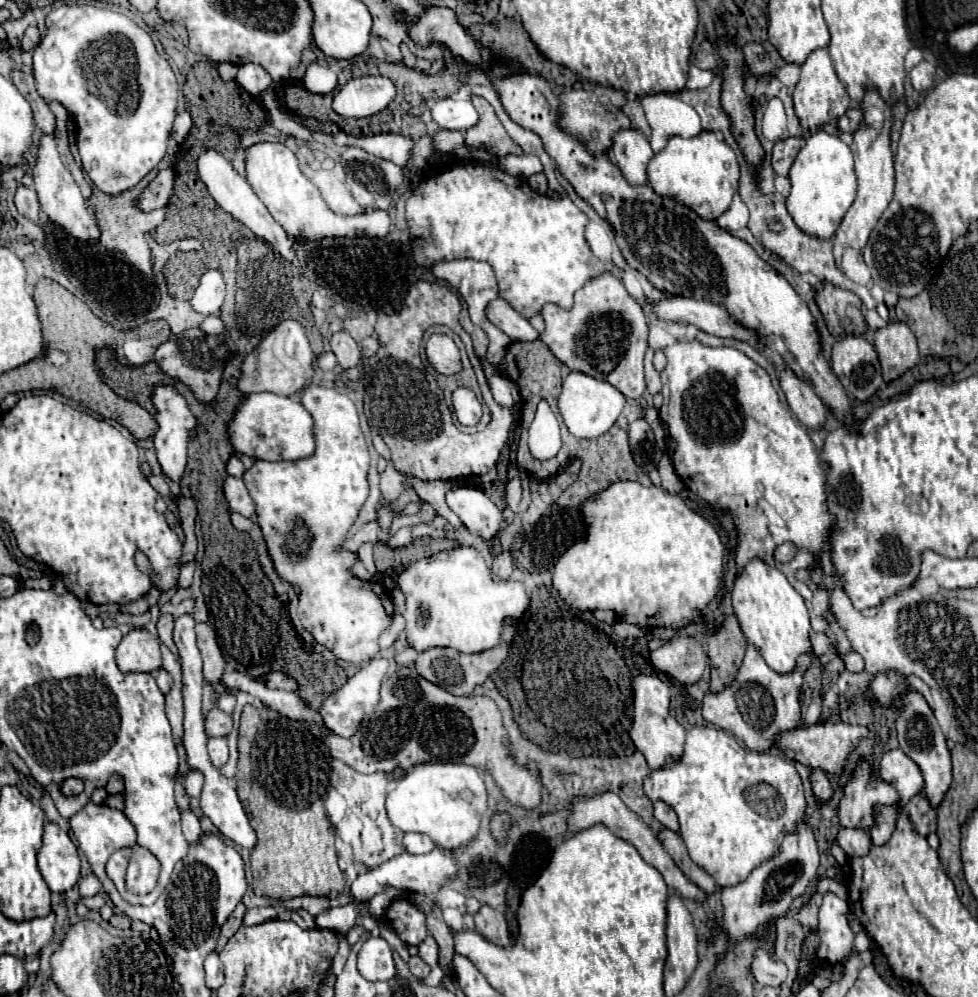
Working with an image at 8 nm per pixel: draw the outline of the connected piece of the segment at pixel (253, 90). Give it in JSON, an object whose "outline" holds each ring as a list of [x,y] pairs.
{"outline":[[[243,64],[239,66],[239,74],[237,74],[237,84],[247,90],[249,94],[257,96],[261,92],[265,92],[271,84],[273,84],[273,78],[269,76],[269,72],[259,66],[259,64]]]}

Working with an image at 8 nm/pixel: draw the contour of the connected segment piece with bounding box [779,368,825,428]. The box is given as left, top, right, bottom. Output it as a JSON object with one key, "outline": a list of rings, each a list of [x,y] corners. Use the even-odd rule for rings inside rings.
{"outline":[[[789,368],[779,372],[779,384],[797,420],[807,428],[821,428],[825,422],[825,404],[815,394],[813,386],[795,376],[795,372]]]}

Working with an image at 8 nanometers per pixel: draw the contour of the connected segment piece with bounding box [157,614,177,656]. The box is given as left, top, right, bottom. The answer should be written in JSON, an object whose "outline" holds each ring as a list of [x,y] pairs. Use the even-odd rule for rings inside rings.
{"outline":[[[161,614],[159,620],[157,620],[157,632],[159,632],[159,640],[177,656],[177,648],[175,648],[173,638],[171,638],[171,632],[173,632],[173,618],[167,616],[167,614]]]}

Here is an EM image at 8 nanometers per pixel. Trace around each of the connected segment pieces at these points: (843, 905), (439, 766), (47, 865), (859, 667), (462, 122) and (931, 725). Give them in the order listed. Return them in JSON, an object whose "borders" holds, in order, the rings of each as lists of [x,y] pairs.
{"borders":[[[[835,894],[823,896],[823,904],[819,908],[819,928],[817,928],[821,946],[817,950],[817,956],[827,964],[843,962],[851,952],[855,934],[847,922],[847,912],[849,906],[845,900],[841,900]]],[[[451,762],[415,764],[397,780],[395,790],[387,796],[387,814],[395,828],[403,832],[423,832],[445,850],[467,846],[473,840],[485,808],[487,792],[477,768]]],[[[47,822],[43,846],[37,854],[39,872],[51,892],[67,892],[81,878],[79,850],[65,830]]],[[[853,652],[853,654],[847,654],[847,658],[845,658],[845,664],[847,664],[847,670],[849,670],[849,672],[863,672],[863,668],[865,668],[863,656],[859,656],[857,652]]],[[[447,96],[431,104],[431,116],[443,130],[467,130],[477,124],[477,110],[469,100]]],[[[905,692],[903,694],[903,708],[897,712],[897,720],[895,720],[895,730],[897,730],[897,740],[901,750],[921,768],[923,778],[925,778],[925,796],[929,798],[929,802],[933,806],[937,806],[949,784],[951,784],[951,752],[947,748],[945,742],[945,734],[941,732],[929,704],[925,702],[925,698],[919,692]]]]}

